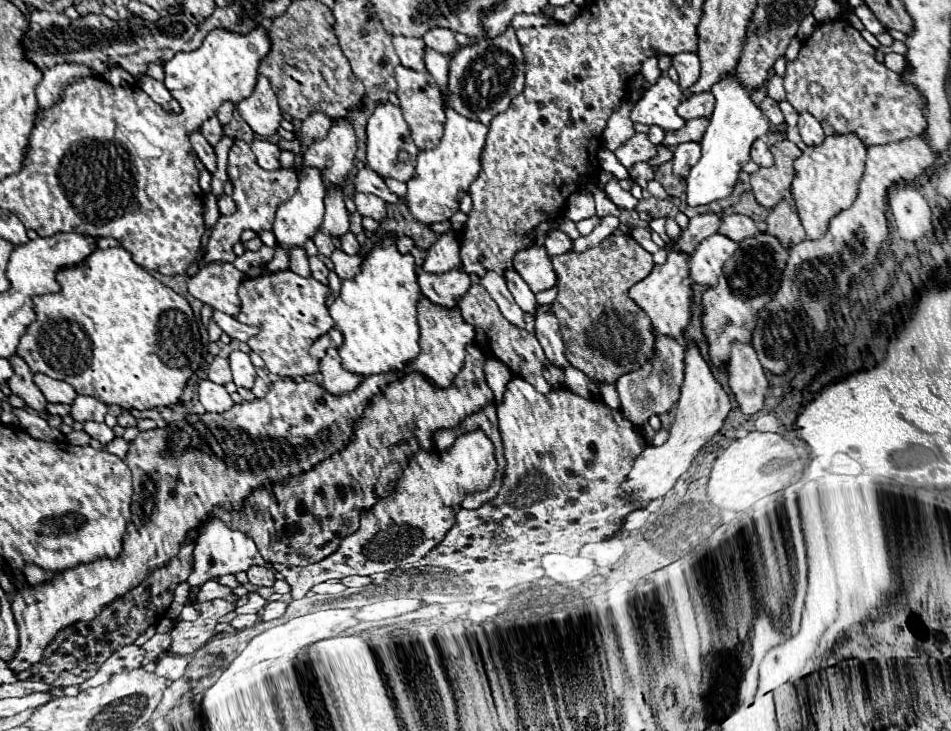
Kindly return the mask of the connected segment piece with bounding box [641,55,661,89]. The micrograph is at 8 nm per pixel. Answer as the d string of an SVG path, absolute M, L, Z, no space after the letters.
M653 55L653 57L649 57L649 59L645 61L645 65L641 67L641 73L645 75L645 89L647 89L649 85L653 85L653 81L657 81L657 77L661 75L661 71L657 69L657 61L659 61L659 57Z

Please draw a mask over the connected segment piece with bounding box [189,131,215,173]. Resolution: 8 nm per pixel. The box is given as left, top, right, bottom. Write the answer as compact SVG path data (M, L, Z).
M191 131L189 133L189 143L193 147L193 151L197 153L197 157L203 161L203 165L215 173L215 151L213 147L207 143L207 139L199 133L199 131Z

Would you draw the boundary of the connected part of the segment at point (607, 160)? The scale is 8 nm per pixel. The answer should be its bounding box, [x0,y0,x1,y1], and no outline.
[597,146,630,180]

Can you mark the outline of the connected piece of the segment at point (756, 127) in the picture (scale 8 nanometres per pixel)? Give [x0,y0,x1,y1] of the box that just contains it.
[685,71,769,207]

